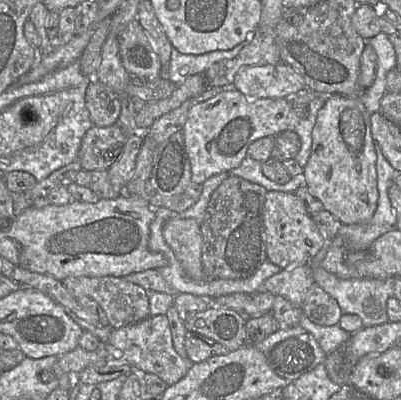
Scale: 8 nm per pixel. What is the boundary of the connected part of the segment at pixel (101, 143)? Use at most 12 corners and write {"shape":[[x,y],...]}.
{"shape":[[118,123],[92,125],[76,159],[84,170],[107,170],[127,136]]}

